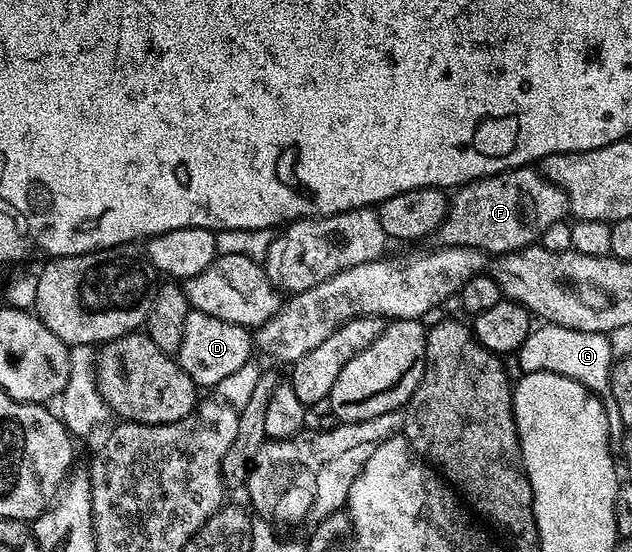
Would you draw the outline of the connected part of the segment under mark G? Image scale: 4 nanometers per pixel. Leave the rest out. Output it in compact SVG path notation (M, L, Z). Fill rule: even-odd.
M538 323L530 332L523 346L517 349L515 359L522 373L550 372L563 374L563 378L571 378L579 382L588 392L601 398L606 412L616 413L615 398L609 392L609 379L613 369L615 353L613 344L604 332L588 332L587 330L571 330L558 324Z

